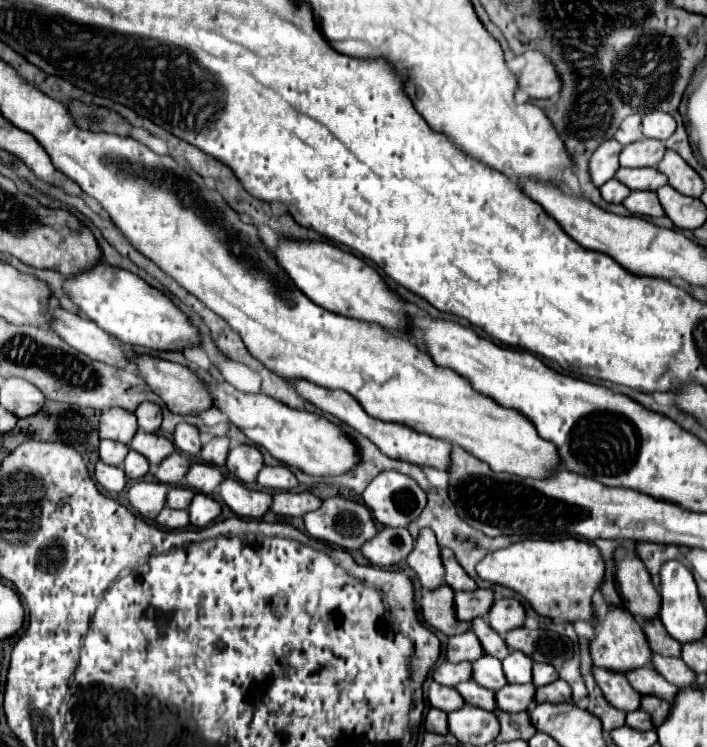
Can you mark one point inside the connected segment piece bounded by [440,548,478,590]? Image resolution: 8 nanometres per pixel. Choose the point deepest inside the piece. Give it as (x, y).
(457, 580)

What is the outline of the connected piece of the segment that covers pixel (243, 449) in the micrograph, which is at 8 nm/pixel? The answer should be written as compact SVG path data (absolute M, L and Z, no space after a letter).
M240 444L234 446L228 452L228 460L226 460L226 468L232 476L236 476L240 482L244 484L252 484L260 472L260 468L264 466L262 462L262 454L256 446L252 444Z

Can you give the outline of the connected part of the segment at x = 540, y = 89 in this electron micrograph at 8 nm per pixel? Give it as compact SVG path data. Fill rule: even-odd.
M536 50L524 54L526 66L516 74L518 90L526 92L530 98L552 98L560 90L560 78L550 64L550 60Z

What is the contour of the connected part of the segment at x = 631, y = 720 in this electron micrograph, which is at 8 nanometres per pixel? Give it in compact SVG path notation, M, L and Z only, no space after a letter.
M634 710L634 712L630 712L626 716L626 724L630 728L636 728L636 730L650 730L650 728L654 728L652 716L646 710Z

